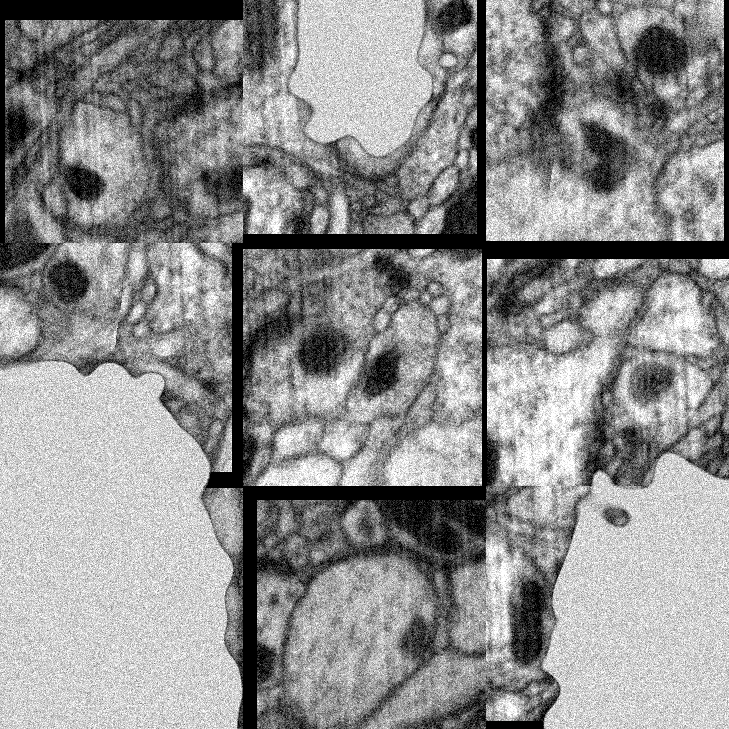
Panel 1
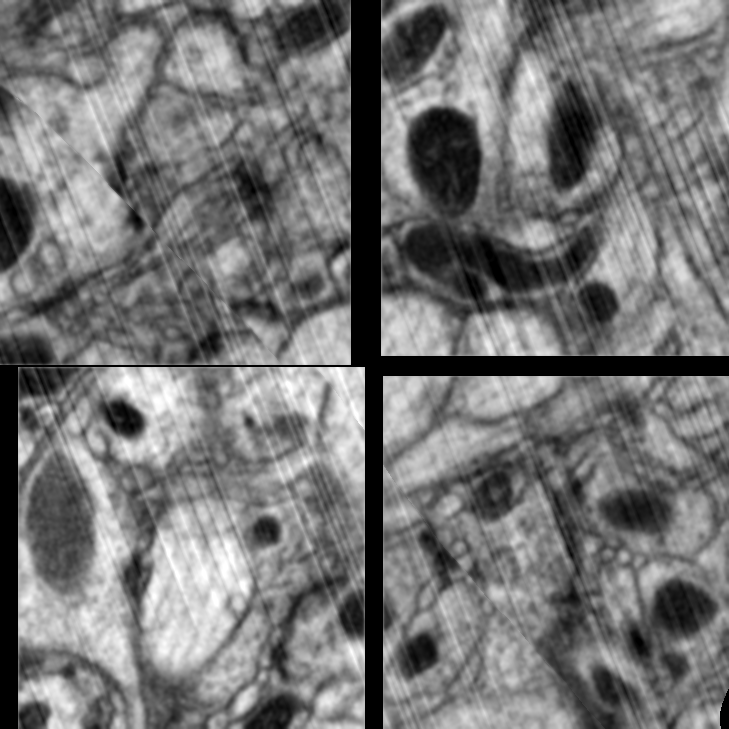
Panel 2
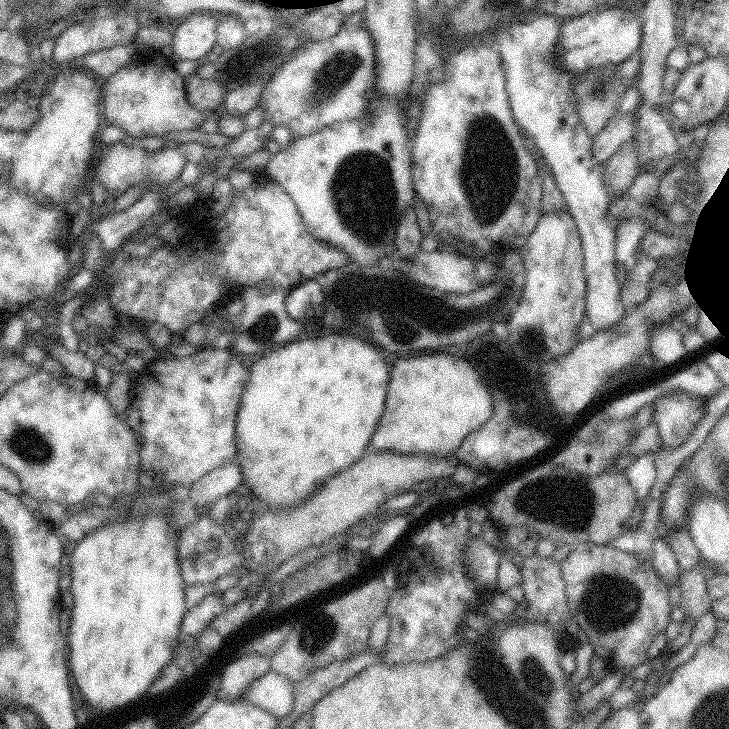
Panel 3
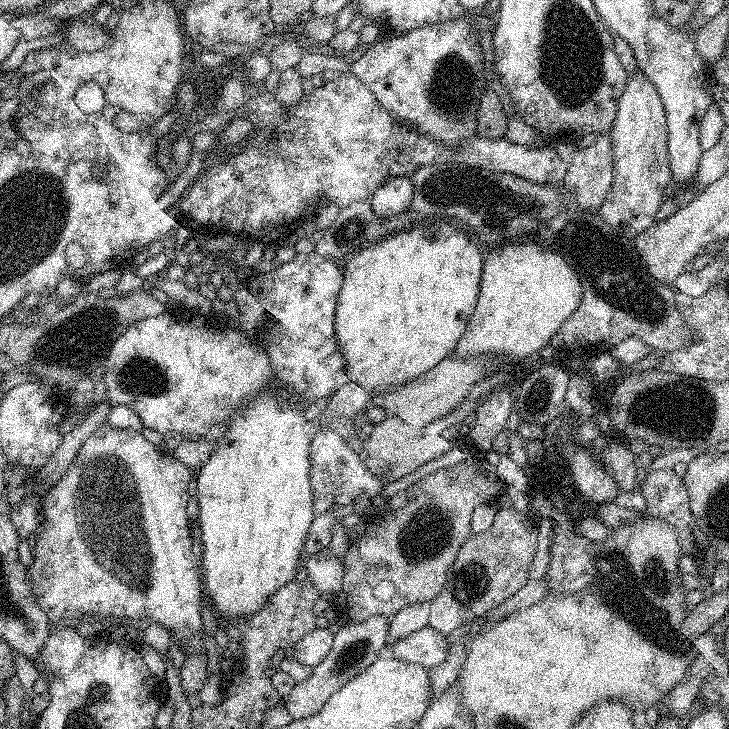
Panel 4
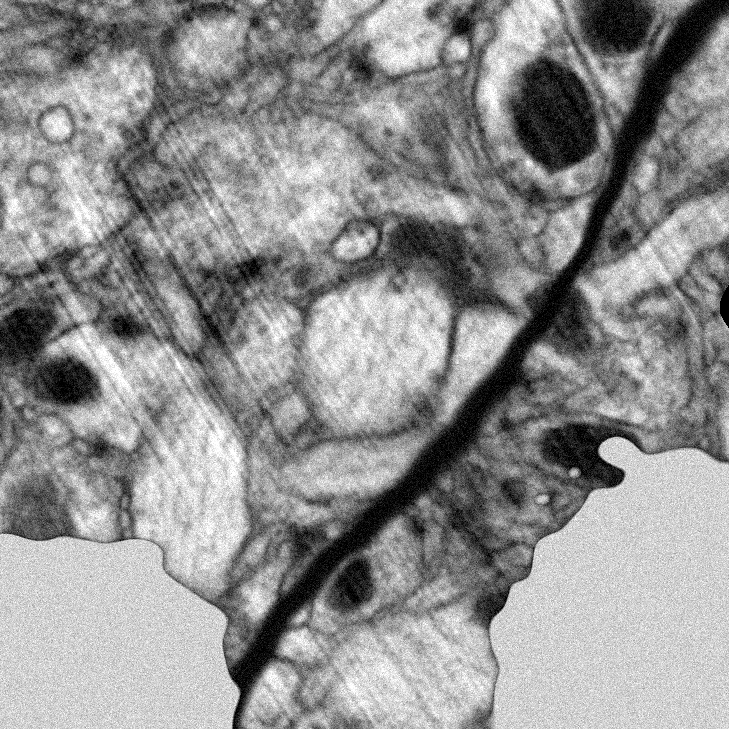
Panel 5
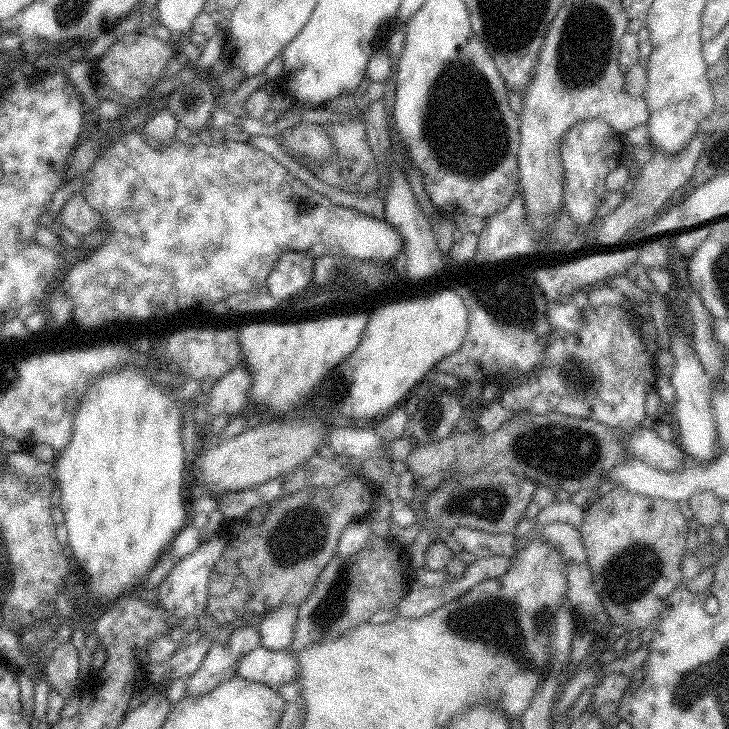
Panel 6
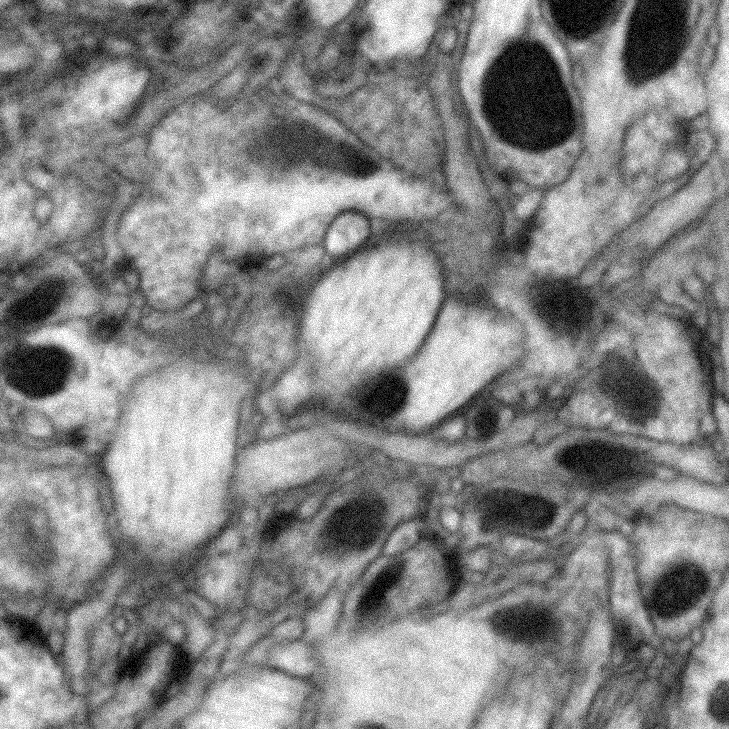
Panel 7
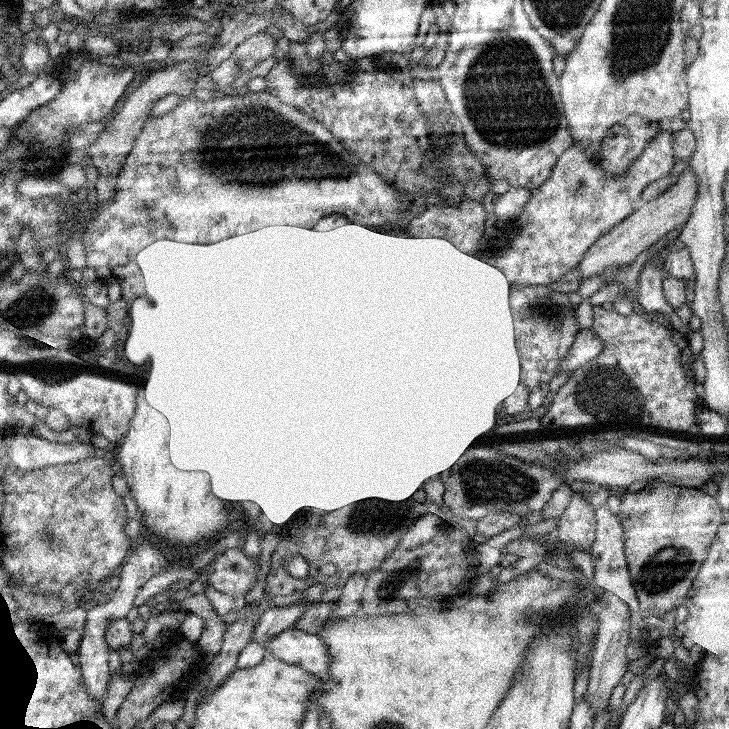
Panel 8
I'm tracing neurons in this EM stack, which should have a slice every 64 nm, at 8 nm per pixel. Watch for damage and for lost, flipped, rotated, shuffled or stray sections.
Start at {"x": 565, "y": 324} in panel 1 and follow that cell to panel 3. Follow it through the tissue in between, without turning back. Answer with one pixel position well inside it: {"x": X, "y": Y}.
{"x": 17, "y": 116}

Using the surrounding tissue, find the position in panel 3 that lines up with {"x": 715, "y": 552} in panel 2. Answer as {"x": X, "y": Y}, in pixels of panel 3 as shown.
{"x": 637, "y": 538}

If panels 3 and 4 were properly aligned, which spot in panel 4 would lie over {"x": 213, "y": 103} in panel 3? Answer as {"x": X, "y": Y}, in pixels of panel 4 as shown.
{"x": 294, "y": 13}

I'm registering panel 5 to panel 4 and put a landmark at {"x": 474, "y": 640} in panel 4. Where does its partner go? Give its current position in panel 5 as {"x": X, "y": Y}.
{"x": 360, "y": 646}

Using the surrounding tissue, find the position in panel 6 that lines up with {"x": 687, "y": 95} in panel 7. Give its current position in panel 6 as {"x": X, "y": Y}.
{"x": 621, "y": 108}

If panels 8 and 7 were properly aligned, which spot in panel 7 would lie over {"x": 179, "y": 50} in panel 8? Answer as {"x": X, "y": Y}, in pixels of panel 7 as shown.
{"x": 196, "y": 51}

